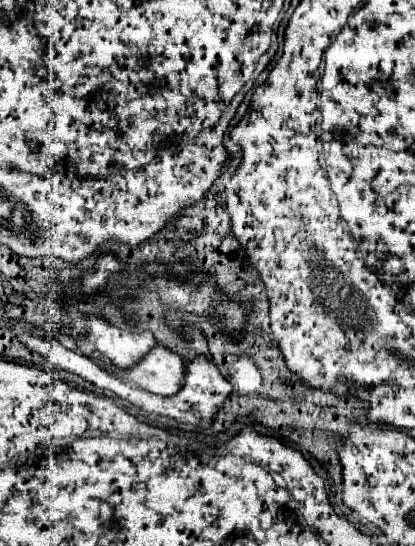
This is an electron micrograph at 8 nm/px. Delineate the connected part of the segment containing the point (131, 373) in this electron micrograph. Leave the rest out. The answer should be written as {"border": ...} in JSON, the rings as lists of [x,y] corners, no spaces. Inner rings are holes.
{"border":[[[156,343],[148,351],[148,355],[144,355],[136,365],[128,367],[126,371],[112,363],[106,369],[124,379],[126,383],[158,395],[174,395],[184,385],[182,357],[162,343]]]}

